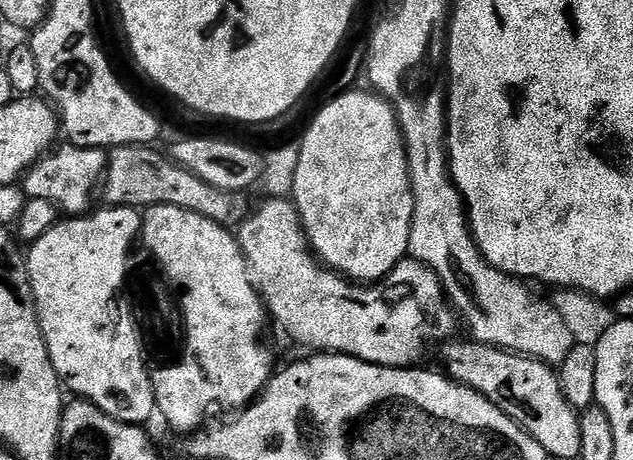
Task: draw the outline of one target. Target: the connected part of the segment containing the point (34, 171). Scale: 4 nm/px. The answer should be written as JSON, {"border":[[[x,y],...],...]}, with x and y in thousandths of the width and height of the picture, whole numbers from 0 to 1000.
{"border":[[[106,309],[104,320],[87,317],[47,361],[35,383],[32,404],[43,433],[77,437],[104,472],[122,472],[144,457],[142,439],[148,433],[148,404],[156,404],[167,376],[169,330],[158,320],[123,320]]]}

